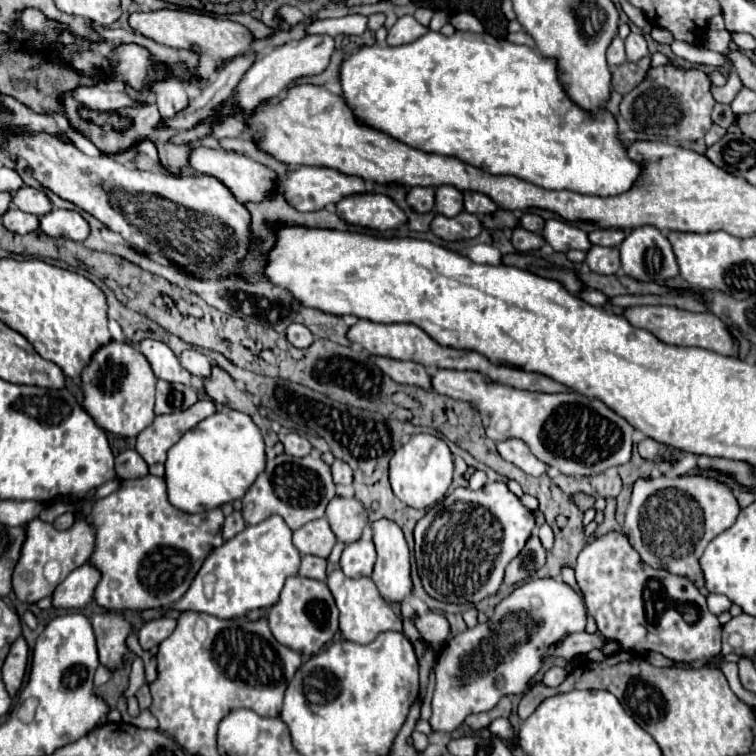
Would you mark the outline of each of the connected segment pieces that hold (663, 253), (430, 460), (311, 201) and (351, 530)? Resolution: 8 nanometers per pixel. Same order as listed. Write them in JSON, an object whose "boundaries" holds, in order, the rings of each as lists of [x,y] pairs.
{"boundaries":[[[[652,225],[634,229],[620,245],[622,269],[642,283],[662,283],[678,275],[678,263],[668,237]]],[[[412,435],[406,445],[402,445],[392,461],[390,461],[390,483],[394,495],[414,507],[414,509],[426,509],[430,505],[436,505],[442,501],[446,495],[450,483],[452,483],[452,473],[454,473],[454,463],[452,463],[452,453],[448,445],[434,437],[434,435]]],[[[300,167],[300,169],[290,169],[286,179],[278,181],[278,189],[286,195],[286,201],[298,209],[298,211],[320,211],[328,205],[336,205],[338,201],[350,197],[350,195],[360,195],[368,193],[366,183],[362,177],[346,175],[340,173],[338,169],[330,167]]],[[[334,497],[330,505],[326,507],[326,519],[342,543],[354,543],[360,539],[368,519],[366,509],[358,499],[346,499],[346,497]]]]}

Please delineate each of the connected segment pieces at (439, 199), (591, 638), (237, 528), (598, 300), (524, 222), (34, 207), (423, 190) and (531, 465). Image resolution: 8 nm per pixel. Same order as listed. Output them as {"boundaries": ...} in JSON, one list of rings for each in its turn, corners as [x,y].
{"boundaries":[[[[438,187],[436,189],[436,213],[446,217],[456,217],[464,209],[462,193],[454,187]]],[[[574,633],[574,635],[568,635],[564,641],[560,641],[552,653],[554,655],[560,655],[564,659],[572,659],[574,655],[586,655],[588,651],[592,649],[602,649],[606,643],[610,643],[610,639],[602,637],[600,633]]],[[[234,511],[230,517],[226,517],[226,523],[224,523],[224,539],[232,539],[234,535],[238,535],[242,529],[246,527],[242,515],[238,511]]],[[[584,289],[584,291],[580,293],[580,297],[582,297],[586,303],[590,303],[590,305],[606,305],[606,303],[610,301],[604,293],[600,293],[600,291],[596,291],[596,289]]],[[[524,213],[520,217],[520,225],[528,231],[534,231],[534,233],[540,233],[544,229],[544,219],[540,215],[534,215],[534,213]]],[[[22,187],[20,191],[16,191],[12,203],[18,209],[22,209],[24,213],[32,213],[32,215],[38,215],[38,217],[50,213],[50,209],[52,209],[48,195],[44,191],[34,189],[34,187]]],[[[410,187],[408,205],[418,213],[428,213],[434,209],[434,189],[432,187]]],[[[520,439],[500,441],[500,443],[496,443],[496,447],[498,447],[498,453],[500,453],[506,461],[514,463],[516,467],[520,467],[520,469],[522,469],[524,473],[528,473],[528,475],[542,475],[542,473],[548,471],[548,465],[542,463],[542,461],[538,461],[538,459],[532,455],[532,451],[526,447],[526,443],[522,443]]]]}

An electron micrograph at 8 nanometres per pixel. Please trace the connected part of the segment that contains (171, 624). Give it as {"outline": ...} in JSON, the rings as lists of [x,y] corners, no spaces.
{"outline":[[[162,617],[148,621],[140,631],[138,631],[138,643],[144,651],[150,651],[154,645],[160,645],[170,633],[176,629],[176,619],[172,617]]]}

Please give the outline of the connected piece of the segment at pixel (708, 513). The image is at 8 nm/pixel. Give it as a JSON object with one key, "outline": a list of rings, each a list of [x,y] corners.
{"outline":[[[702,475],[686,477],[658,477],[638,479],[634,483],[632,501],[626,511],[624,535],[640,553],[642,561],[654,569],[666,569],[674,575],[690,579],[696,587],[704,587],[704,573],[700,569],[700,553],[706,545],[734,525],[740,513],[732,491],[714,479]]]}

